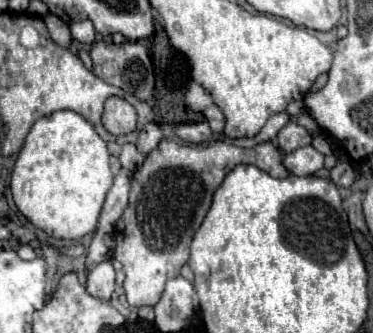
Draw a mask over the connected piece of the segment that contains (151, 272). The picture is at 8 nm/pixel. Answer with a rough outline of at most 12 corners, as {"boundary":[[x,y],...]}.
{"boundary":[[162,139],[112,233],[132,307],[156,307],[228,171],[288,175],[274,143]]}

